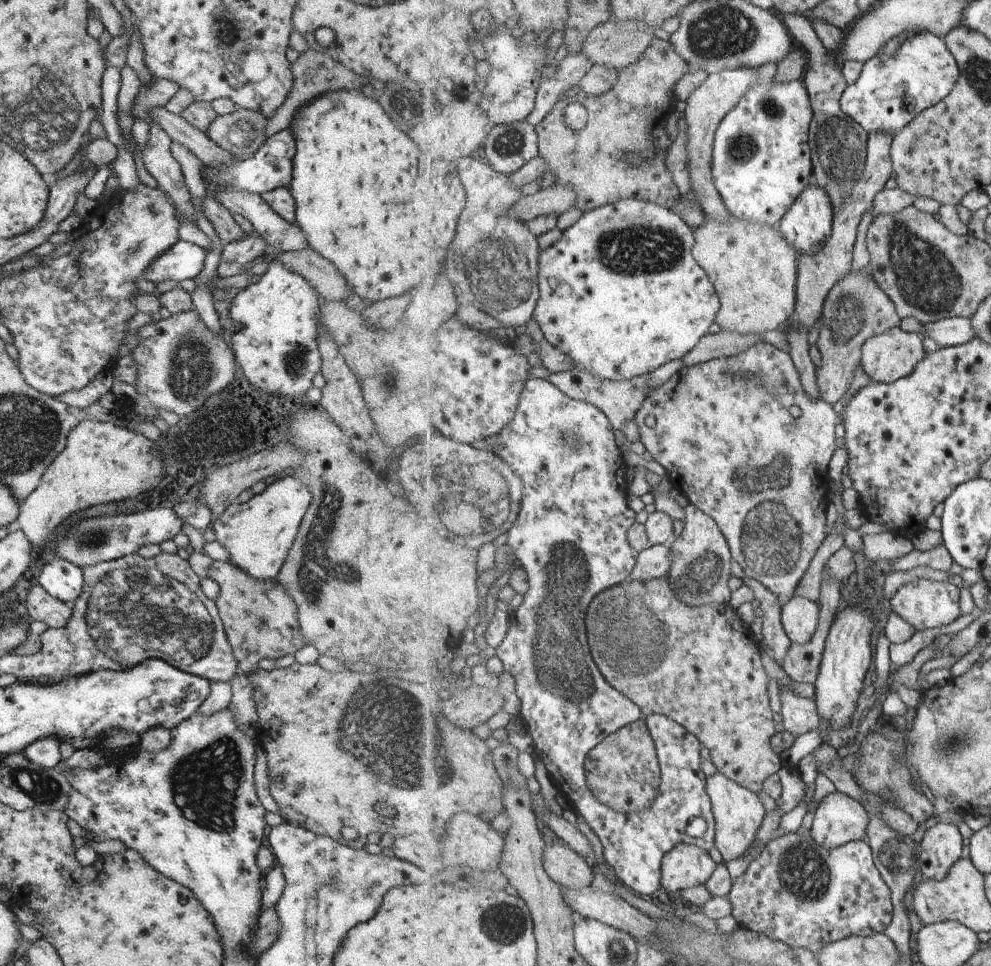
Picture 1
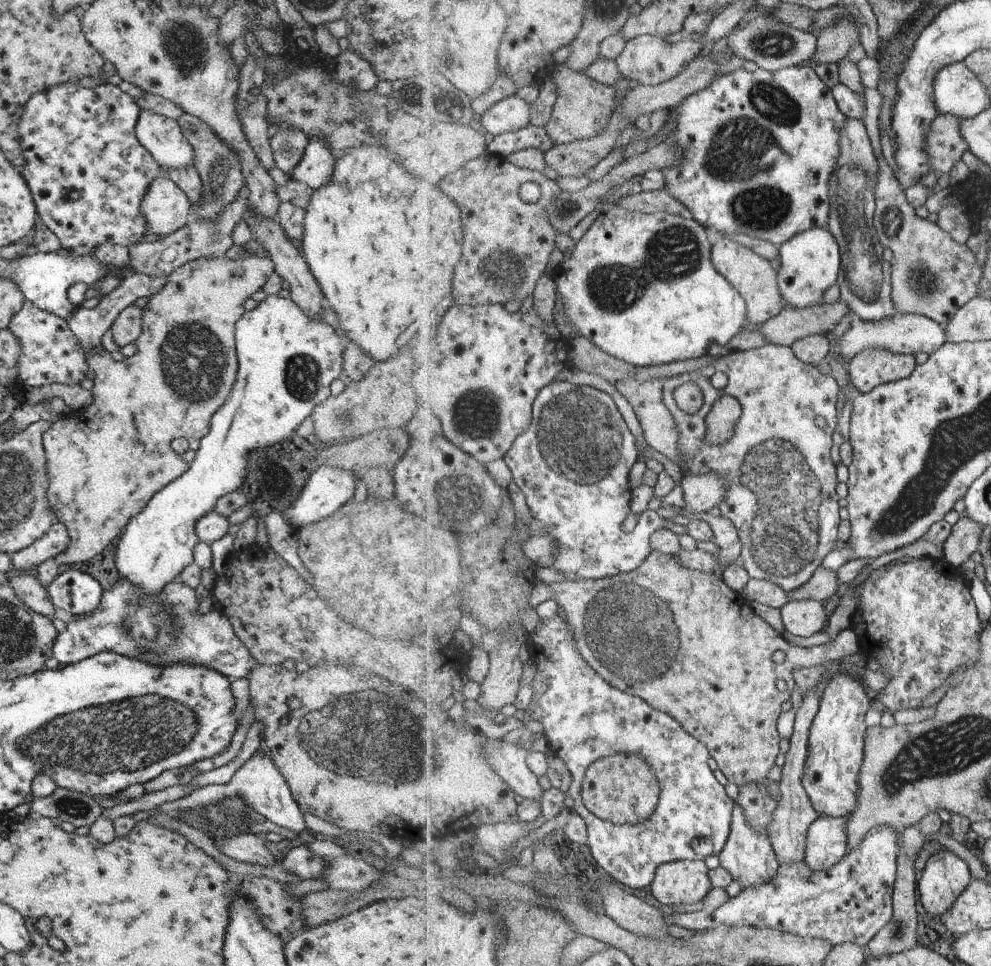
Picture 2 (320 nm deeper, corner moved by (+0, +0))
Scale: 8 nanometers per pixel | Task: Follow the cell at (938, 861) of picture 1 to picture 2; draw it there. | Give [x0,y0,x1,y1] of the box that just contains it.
[918,848,973,918]

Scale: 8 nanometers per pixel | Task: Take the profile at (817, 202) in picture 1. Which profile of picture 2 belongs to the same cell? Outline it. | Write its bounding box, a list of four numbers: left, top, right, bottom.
[778,227,841,310]

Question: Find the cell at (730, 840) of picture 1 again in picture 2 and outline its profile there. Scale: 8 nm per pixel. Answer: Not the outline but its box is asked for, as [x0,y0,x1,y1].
[719,805,780,890]

